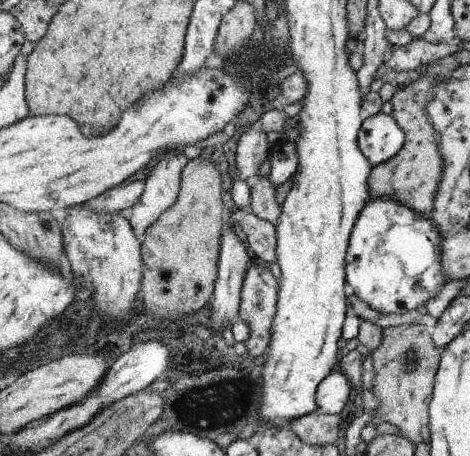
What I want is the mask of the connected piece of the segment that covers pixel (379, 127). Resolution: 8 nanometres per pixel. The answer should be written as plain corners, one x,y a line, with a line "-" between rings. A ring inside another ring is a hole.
382,111
366,118
360,132
360,145
374,167
392,159
405,146
402,129
396,118

